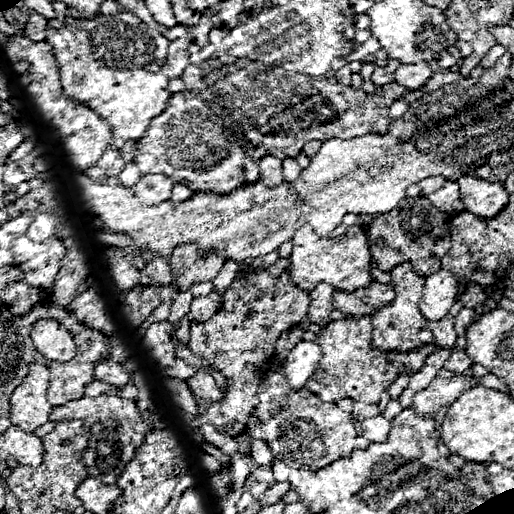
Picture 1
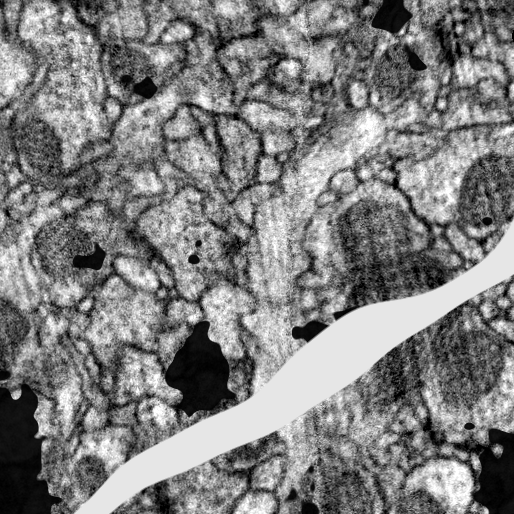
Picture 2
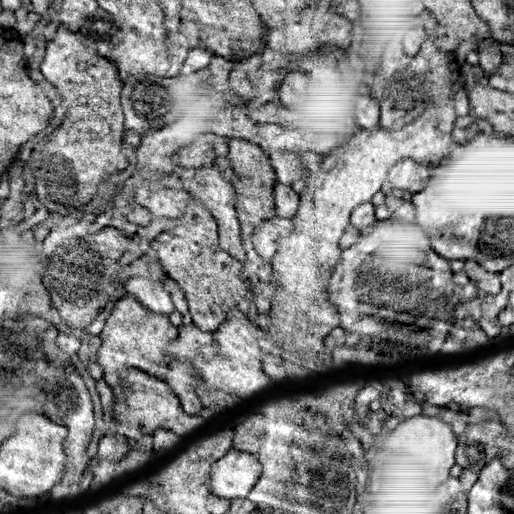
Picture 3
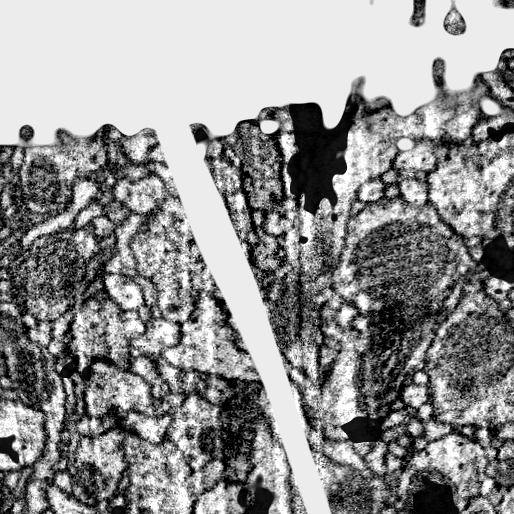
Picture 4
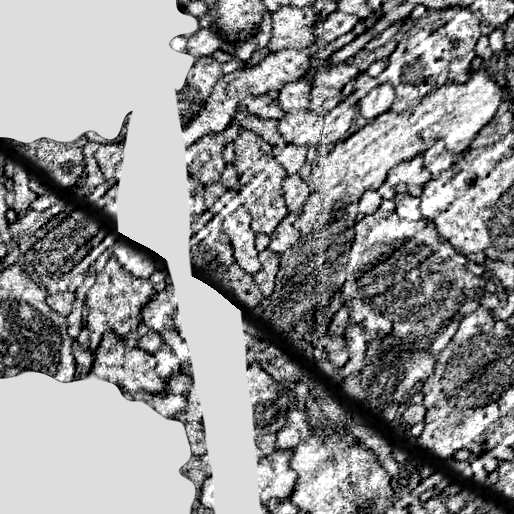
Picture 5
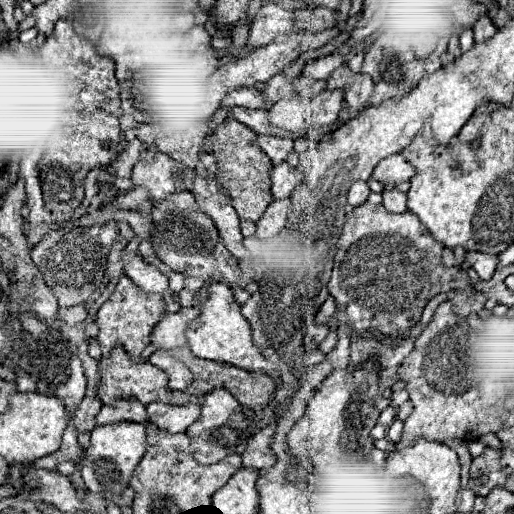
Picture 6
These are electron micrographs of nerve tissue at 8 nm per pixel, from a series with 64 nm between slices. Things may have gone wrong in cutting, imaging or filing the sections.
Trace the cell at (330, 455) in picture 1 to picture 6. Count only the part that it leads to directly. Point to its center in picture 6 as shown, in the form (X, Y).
(73, 262)

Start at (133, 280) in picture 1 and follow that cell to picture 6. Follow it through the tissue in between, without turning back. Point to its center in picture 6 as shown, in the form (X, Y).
(276, 149)

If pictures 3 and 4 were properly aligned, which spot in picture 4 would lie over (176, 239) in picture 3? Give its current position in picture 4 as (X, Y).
(152, 238)

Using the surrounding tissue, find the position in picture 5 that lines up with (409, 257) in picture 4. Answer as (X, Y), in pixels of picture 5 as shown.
(412, 271)

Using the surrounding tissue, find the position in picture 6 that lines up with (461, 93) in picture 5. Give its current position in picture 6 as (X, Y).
(437, 93)

